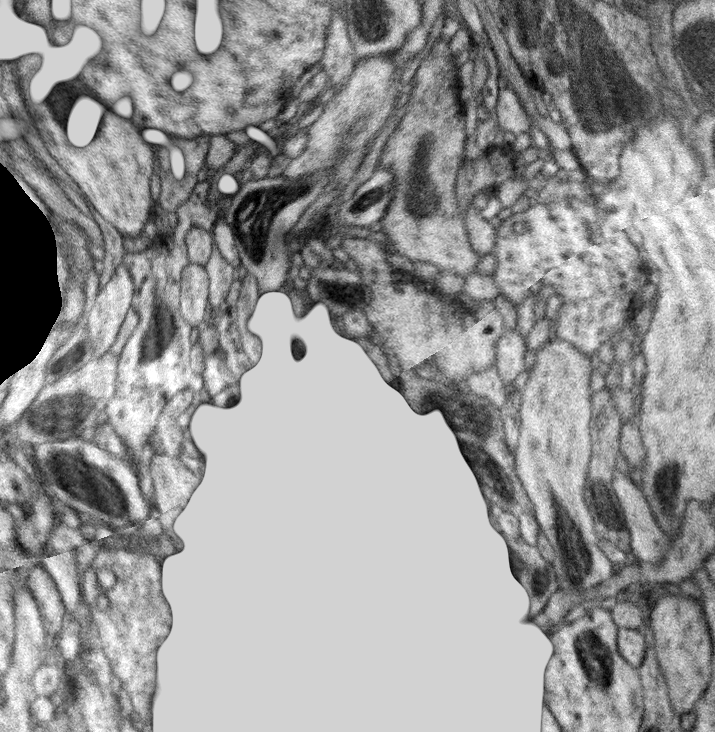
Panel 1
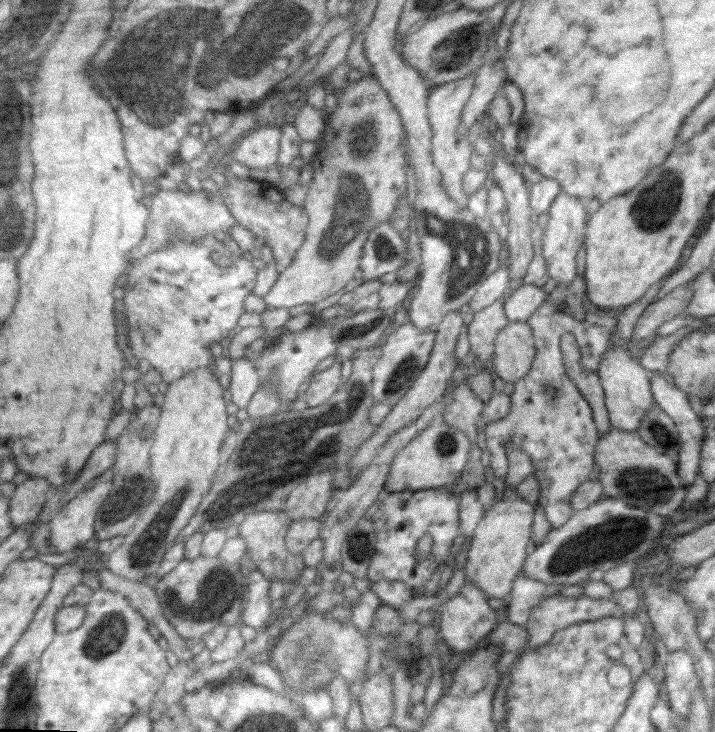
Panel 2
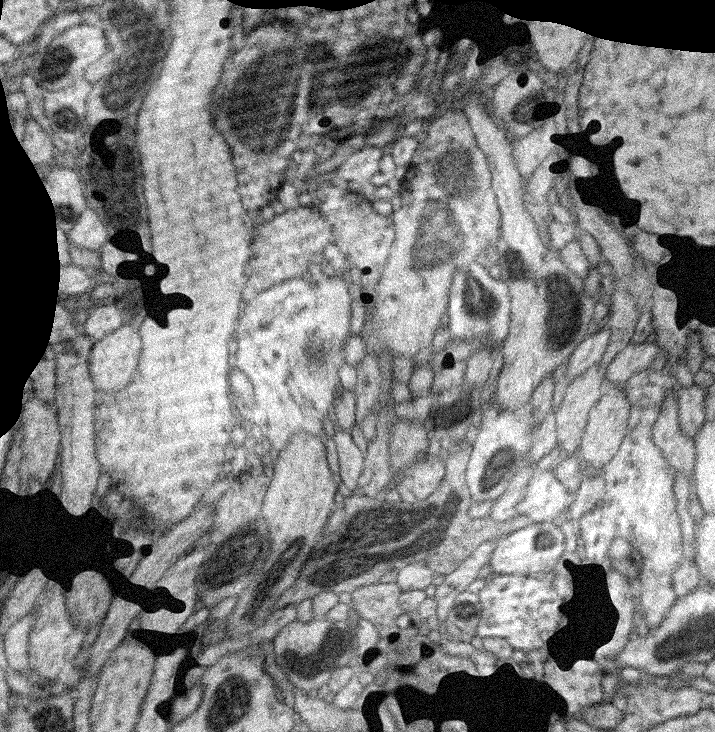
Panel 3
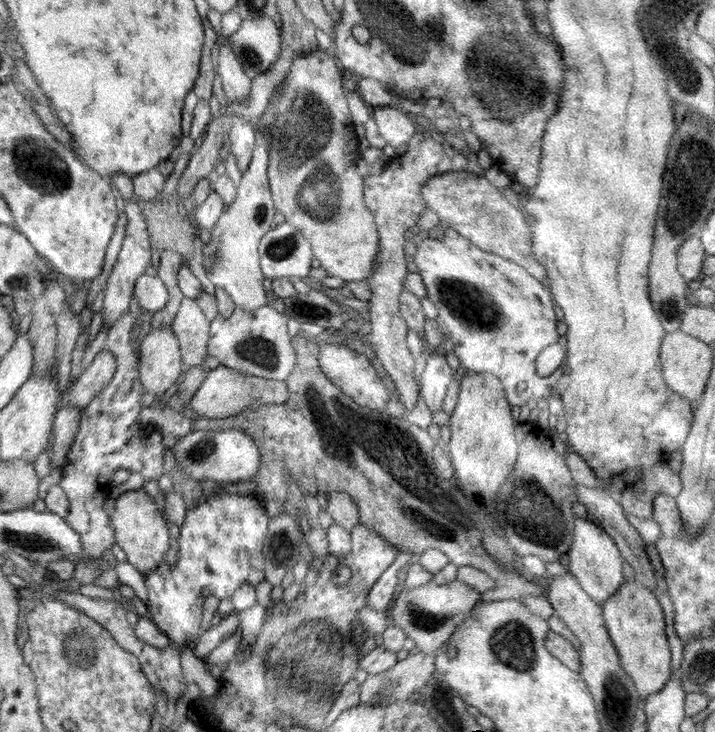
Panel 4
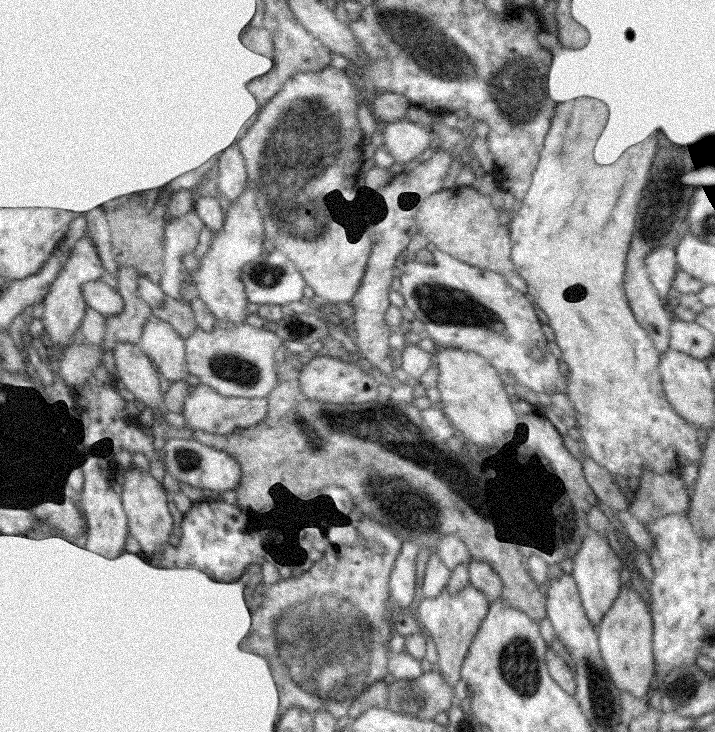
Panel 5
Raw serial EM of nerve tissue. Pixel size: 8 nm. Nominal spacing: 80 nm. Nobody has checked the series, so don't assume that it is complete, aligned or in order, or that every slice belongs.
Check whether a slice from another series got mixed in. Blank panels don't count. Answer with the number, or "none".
none

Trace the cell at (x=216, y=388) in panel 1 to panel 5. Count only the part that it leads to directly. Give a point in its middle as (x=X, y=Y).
(x=206, y=411)

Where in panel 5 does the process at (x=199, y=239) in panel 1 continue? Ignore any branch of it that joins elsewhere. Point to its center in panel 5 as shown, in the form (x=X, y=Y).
(x=99, y=296)

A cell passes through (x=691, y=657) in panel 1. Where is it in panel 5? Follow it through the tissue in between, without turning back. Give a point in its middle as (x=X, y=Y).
(x=626, y=641)

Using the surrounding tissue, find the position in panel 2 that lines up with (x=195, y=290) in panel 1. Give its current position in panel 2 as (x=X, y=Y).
(x=514, y=342)

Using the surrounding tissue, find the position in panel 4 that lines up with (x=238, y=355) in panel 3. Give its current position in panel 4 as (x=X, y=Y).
(x=552, y=331)

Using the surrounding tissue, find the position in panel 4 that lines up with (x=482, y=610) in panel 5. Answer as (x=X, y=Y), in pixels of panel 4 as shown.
(x=469, y=599)

